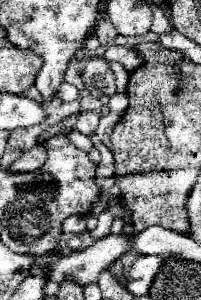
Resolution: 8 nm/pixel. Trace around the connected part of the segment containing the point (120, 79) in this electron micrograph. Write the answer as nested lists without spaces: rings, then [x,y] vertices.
[[[110,62],[110,67],[112,68],[112,71],[116,78],[117,92],[125,92],[129,80],[128,72],[118,62]]]

